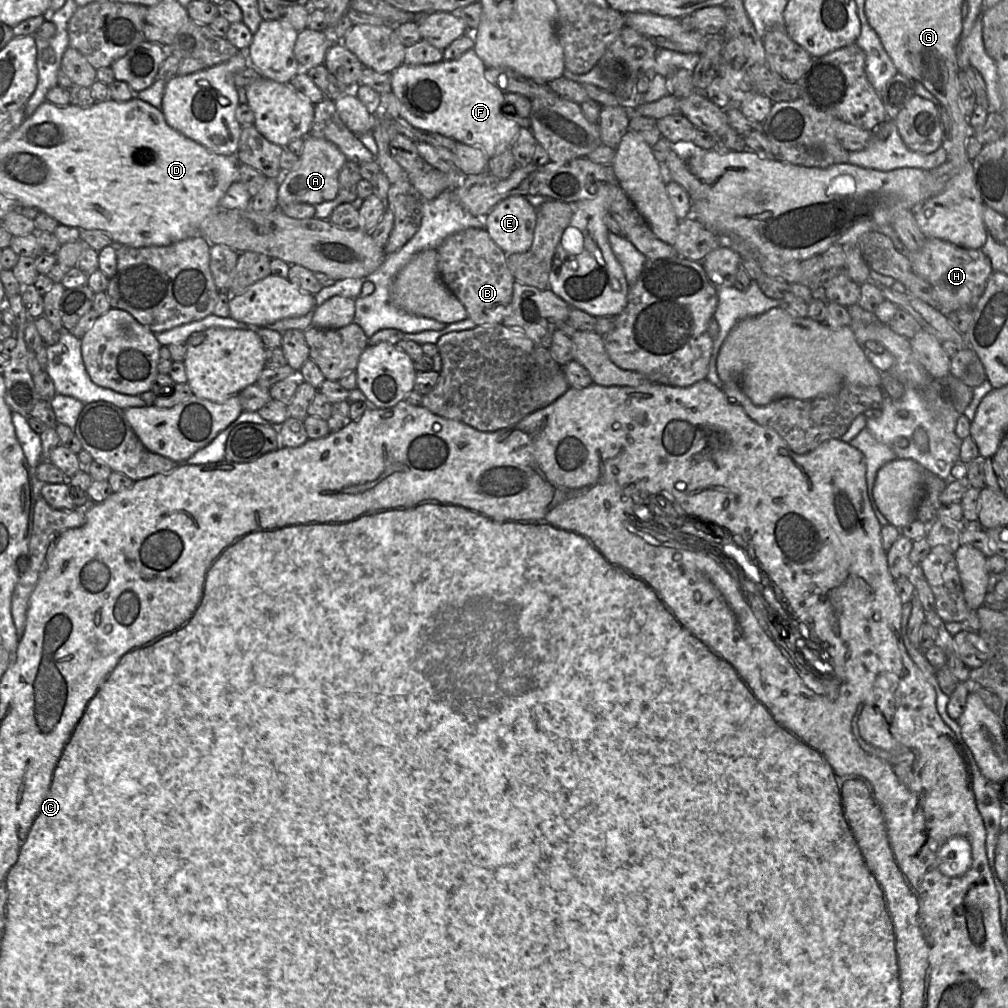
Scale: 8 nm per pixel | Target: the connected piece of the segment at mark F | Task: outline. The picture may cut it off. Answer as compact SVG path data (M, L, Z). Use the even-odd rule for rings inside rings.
M471 49L463 53L459 58L453 60L442 60L438 63L428 65L407 65L402 64L391 72L392 74L392 93L396 97L399 106L399 116L405 119L411 126L423 132L438 133L445 137L454 139L456 142L461 142L469 146L480 149L487 158L492 158L501 154L506 149L511 148L512 139L519 133L521 126L513 119L514 115L503 113L504 104L508 103L504 100L504 92L497 86L491 83L485 76L485 64L478 57L476 52Z

